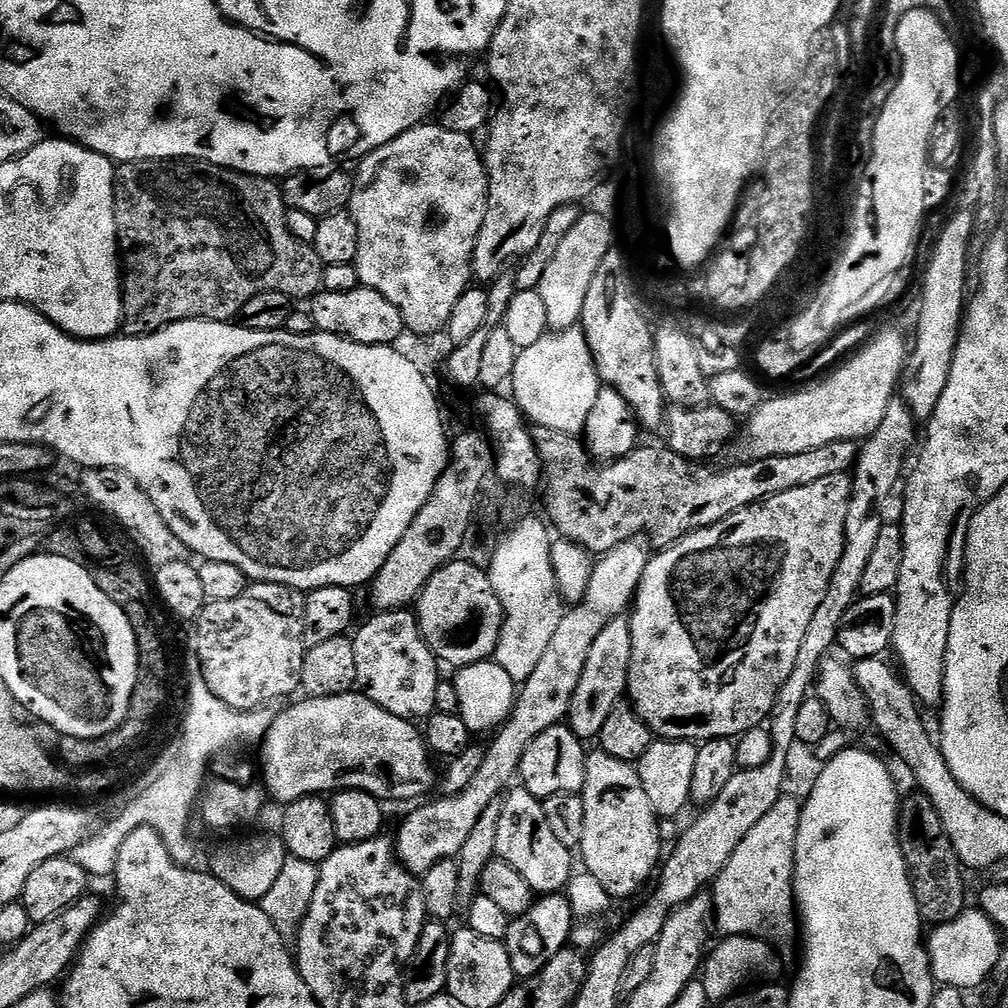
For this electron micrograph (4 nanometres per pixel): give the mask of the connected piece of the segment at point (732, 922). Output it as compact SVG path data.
M791 794L781 796L774 807L758 821L758 826L738 842L738 850L726 862L726 866L716 876L710 892L714 909L714 928L725 936L752 936L767 944L783 950L798 940L798 909L796 907L796 888L792 880L796 877L796 835L800 829L800 810L802 804Z

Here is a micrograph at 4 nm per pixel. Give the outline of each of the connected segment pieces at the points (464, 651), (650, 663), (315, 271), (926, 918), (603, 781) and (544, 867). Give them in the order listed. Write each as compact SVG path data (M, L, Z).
M463 558L442 565L430 578L430 582L426 582L419 600L414 605L414 615L420 626L420 633L423 634L430 650L436 655L437 661L445 665L453 664L452 668L457 670L483 660L491 661L495 657L500 631L504 625L504 607L498 602L498 594L483 567L479 568L478 565L471 564Z
M830 474L830 478L818 478L818 482L810 482L810 486L798 486L794 490L768 496L765 500L722 518L722 522L714 526L706 526L697 532L691 532L690 535L677 540L675 544L657 551L660 553L657 556L655 553L649 559L630 608L632 654L626 696L638 718L642 718L646 726L650 726L653 737L661 740L693 742L739 738L750 729L761 727L771 717L772 707L778 698L778 690L782 690L786 678L790 678L790 670L794 670L794 661L798 658L802 638L806 638L810 621L818 611L818 606L822 606L822 598L826 598L826 590L838 566L838 558L842 558L844 523L851 497L851 475Z
M134 160L121 163L116 168L116 243L120 245L120 259L122 261L122 291L124 294L122 328L130 336L149 336L152 332L157 332L174 322L182 322L183 320L223 320L225 322L232 322L239 317L242 306L246 306L246 302L250 302L250 298L254 298L258 294L277 292L278 294L286 294L292 297L293 301L296 302L304 299L304 301L307 301L321 291L324 282L324 269L326 266L318 258L315 247L302 242L298 238L294 238L294 234L290 234L290 230L288 229L288 214L281 185L272 178L247 176L244 172L233 172L230 168L220 168L217 164L206 164L203 160Z
M922 794L903 797L900 805L900 849L912 879L912 889L918 902L920 919L925 925L935 926L954 922L965 910L964 875L958 854L942 830L942 818L934 810L934 802Z
M602 750L595 751L588 752L586 762L586 782L582 793L586 806L586 830L582 830L578 856L579 859L580 856L584 859L583 867L586 871L598 878L598 882L602 882L602 890L606 890L609 896L620 901L634 895L651 876L653 879L657 875L658 865L662 860L661 821L650 806L650 798L646 798L646 790L642 790L642 782L638 778L635 767L629 761L614 758Z
M522 786L513 787L503 797L503 801L502 818L498 818L496 856L514 866L514 870L518 870L522 878L526 878L533 893L563 893L574 875L574 852L573 849L562 846L558 838L554 838L554 833L550 831L550 822L546 822L546 810L542 801Z

